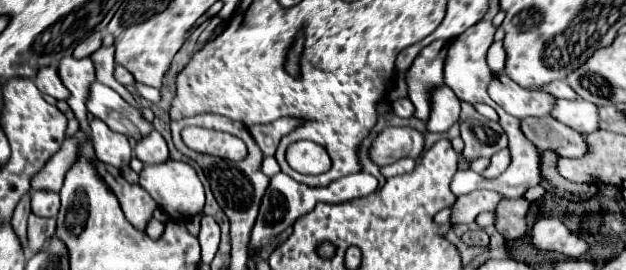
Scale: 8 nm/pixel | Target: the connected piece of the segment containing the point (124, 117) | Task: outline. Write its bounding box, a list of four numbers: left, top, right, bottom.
[87,82,153,140]

